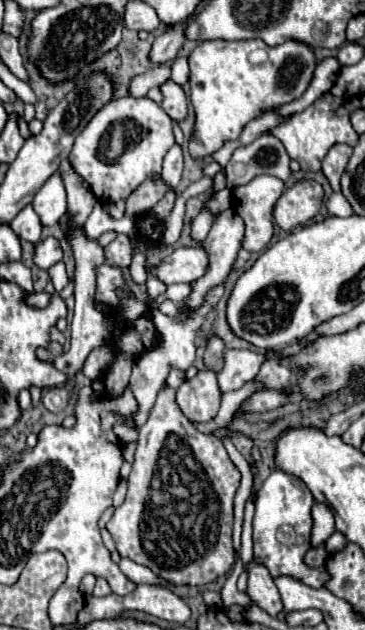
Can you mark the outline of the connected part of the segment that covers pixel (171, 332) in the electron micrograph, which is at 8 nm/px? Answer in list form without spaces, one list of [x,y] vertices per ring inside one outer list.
[[[223,286],[213,288],[213,290],[209,292],[209,296],[205,298],[205,304],[203,304],[197,312],[193,312],[191,316],[187,316],[183,310],[179,310],[179,314],[177,314],[175,318],[169,318],[169,316],[161,314],[159,310],[153,310],[153,312],[151,312],[151,318],[153,318],[153,322],[155,322],[155,326],[157,326],[157,332],[159,332],[159,334],[165,334],[165,340],[163,340],[157,348],[149,350],[147,356],[137,358],[137,362],[135,362],[135,366],[133,366],[133,372],[131,372],[131,390],[133,390],[133,394],[135,394],[137,402],[139,402],[139,410],[131,416],[133,422],[135,422],[135,426],[141,426],[141,424],[145,422],[149,410],[153,408],[153,402],[155,402],[157,392],[161,390],[161,386],[163,386],[165,380],[167,380],[169,370],[171,370],[173,366],[179,368],[179,370],[187,370],[189,366],[193,366],[193,360],[195,360],[195,344],[193,344],[193,340],[195,340],[195,336],[197,336],[203,320],[205,320],[207,314],[215,308],[215,304],[217,304],[217,300],[219,300],[221,296],[223,296]]]

